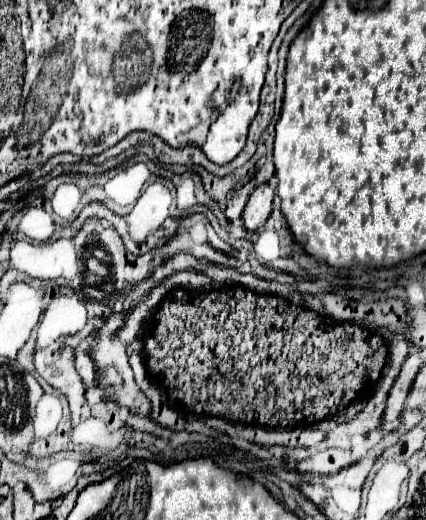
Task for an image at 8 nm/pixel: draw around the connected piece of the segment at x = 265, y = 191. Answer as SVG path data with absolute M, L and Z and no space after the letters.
M261 184L255 188L255 192L249 196L247 206L243 210L243 222L249 232L255 232L265 224L265 220L271 214L271 202L273 202L273 188L269 184Z

